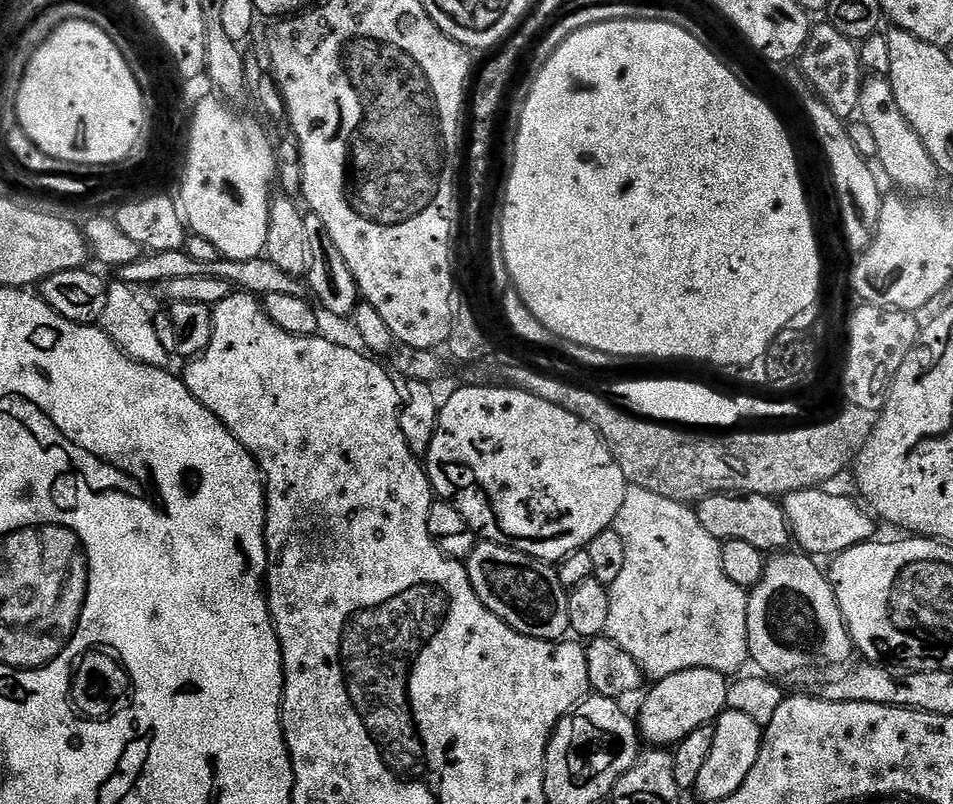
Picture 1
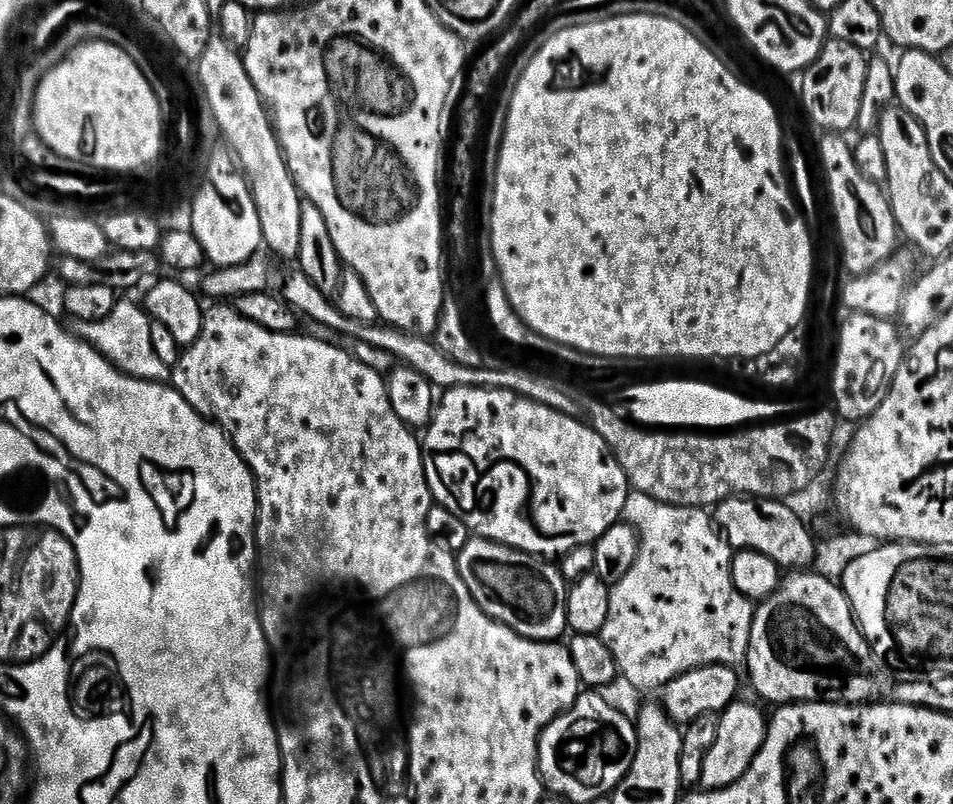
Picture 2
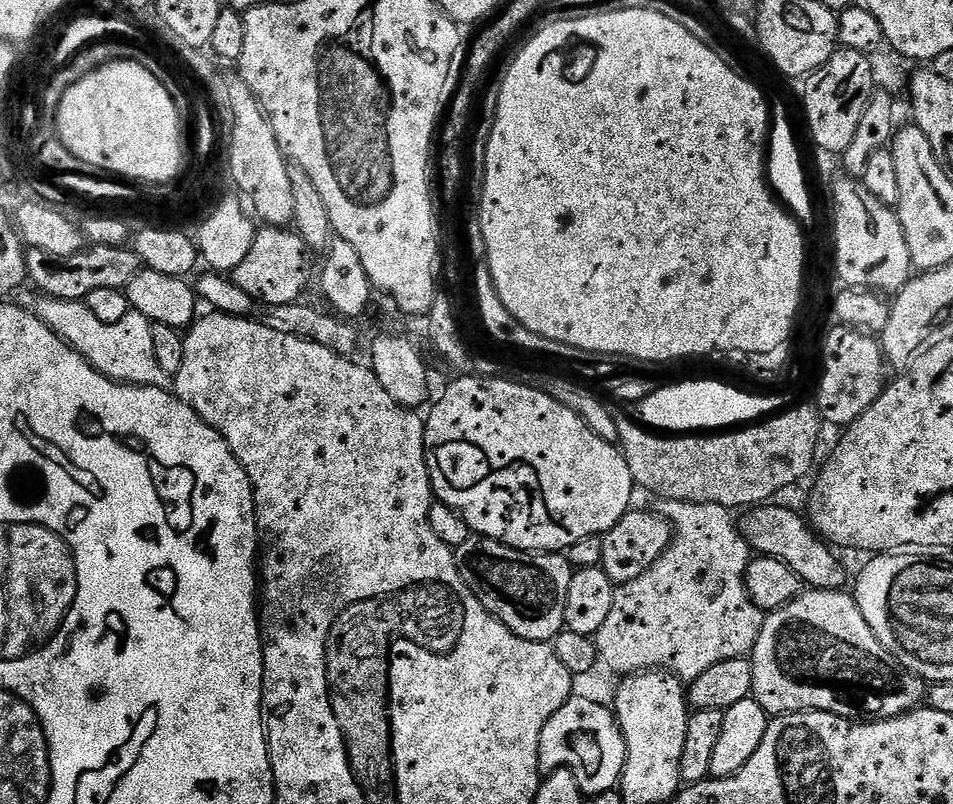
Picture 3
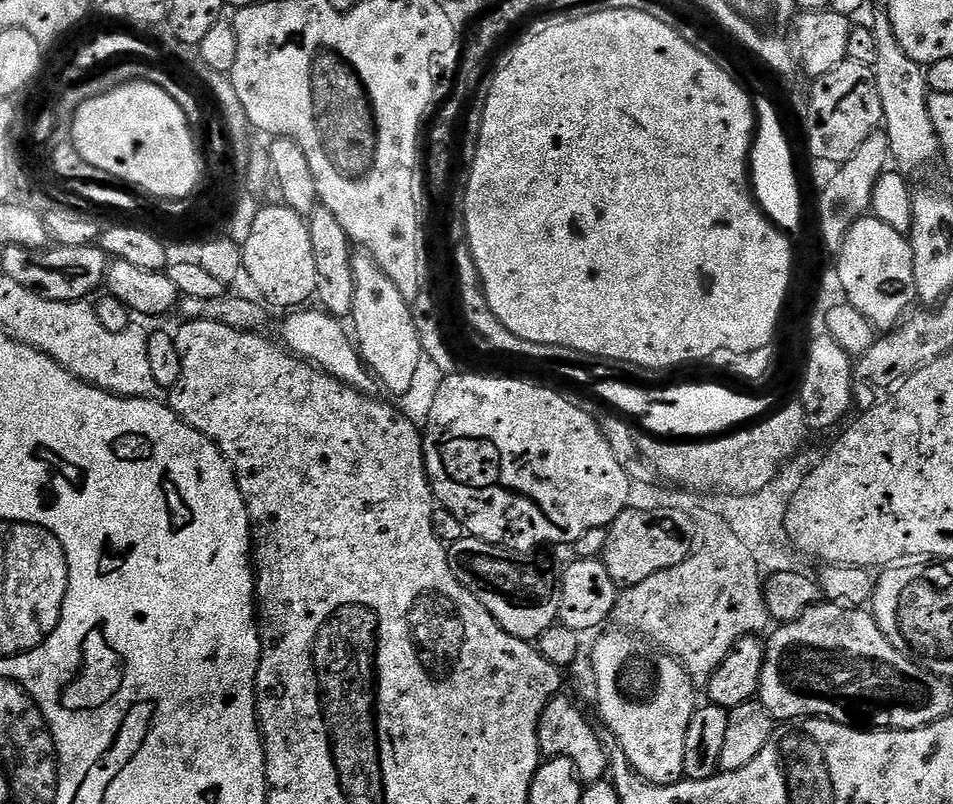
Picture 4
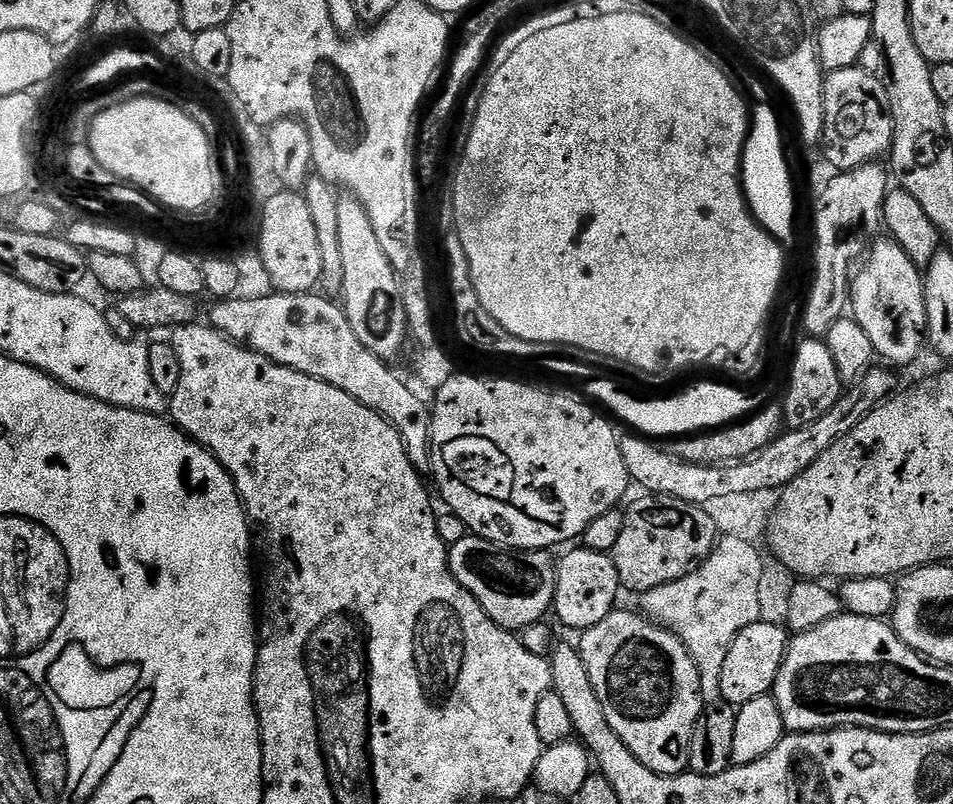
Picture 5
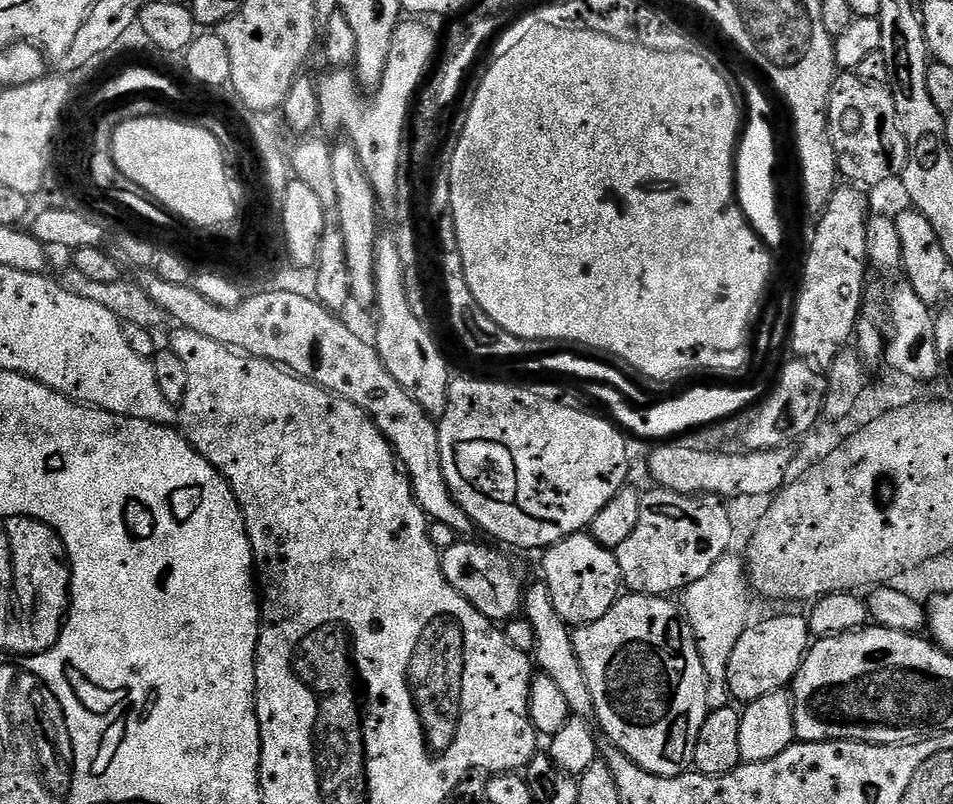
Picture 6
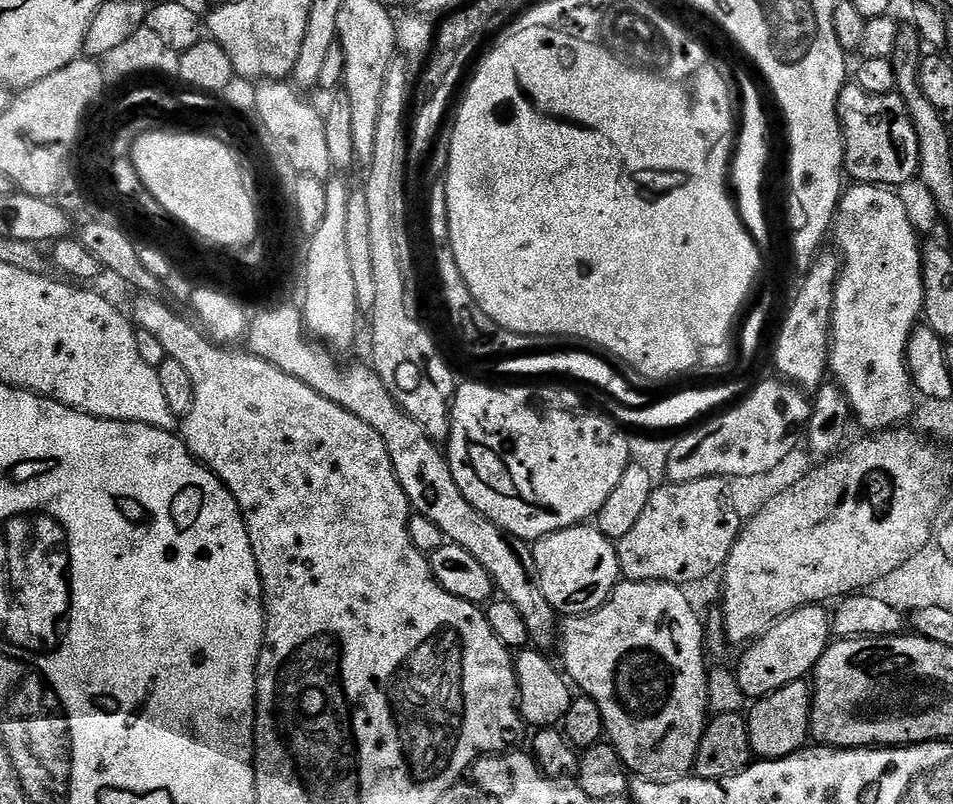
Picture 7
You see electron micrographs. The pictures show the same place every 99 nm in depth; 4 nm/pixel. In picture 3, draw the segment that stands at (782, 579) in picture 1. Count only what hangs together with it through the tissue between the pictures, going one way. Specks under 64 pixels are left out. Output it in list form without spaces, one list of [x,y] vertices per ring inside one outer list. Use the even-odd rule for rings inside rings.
[[[804,590],[786,606],[767,613],[750,659],[754,670],[752,696],[772,718],[788,712],[829,712],[849,718],[889,720],[915,712],[926,700],[925,681],[903,668],[878,642],[870,622],[862,618],[855,595],[848,590]]]

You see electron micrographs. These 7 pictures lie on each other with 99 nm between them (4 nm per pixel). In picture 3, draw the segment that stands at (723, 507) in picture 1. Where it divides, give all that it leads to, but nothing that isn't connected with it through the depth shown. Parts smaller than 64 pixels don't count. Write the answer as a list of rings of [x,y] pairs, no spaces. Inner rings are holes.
[[[768,502],[763,506],[753,507],[745,516],[748,517],[744,524],[742,520],[742,531],[753,553],[786,562],[786,566],[790,566],[790,570],[794,570],[794,574],[798,574],[800,581],[809,589],[825,588],[834,592],[847,585],[844,583],[848,576],[844,573],[843,566],[836,561],[837,553],[813,531],[801,513],[791,512],[775,502]]]

